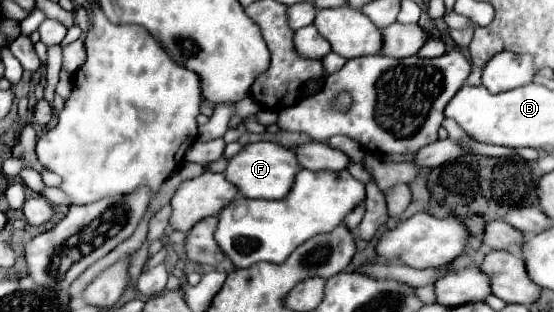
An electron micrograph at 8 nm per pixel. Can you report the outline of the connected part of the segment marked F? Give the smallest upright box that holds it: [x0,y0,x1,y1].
[225,143,301,199]

